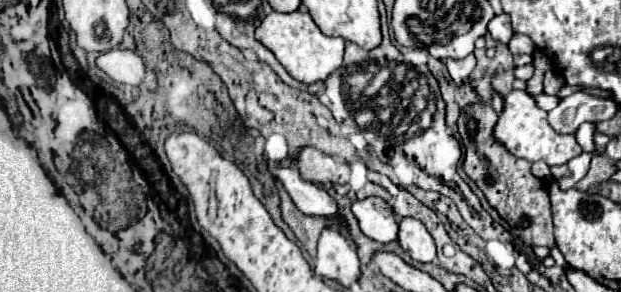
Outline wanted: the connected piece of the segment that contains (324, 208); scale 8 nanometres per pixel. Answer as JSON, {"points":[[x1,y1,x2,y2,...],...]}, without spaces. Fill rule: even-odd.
{"points":[[270,162,268,168,284,184,284,188,288,190,290,198,294,200,294,204,296,204,296,208,300,212,304,212,306,216,322,216,322,218,336,220,338,228,340,228,340,234,350,238,346,218,338,214,338,204,336,204,336,200,326,190,318,188,312,182,304,182,300,178,300,172,298,172,296,166,280,168,278,164]]}

